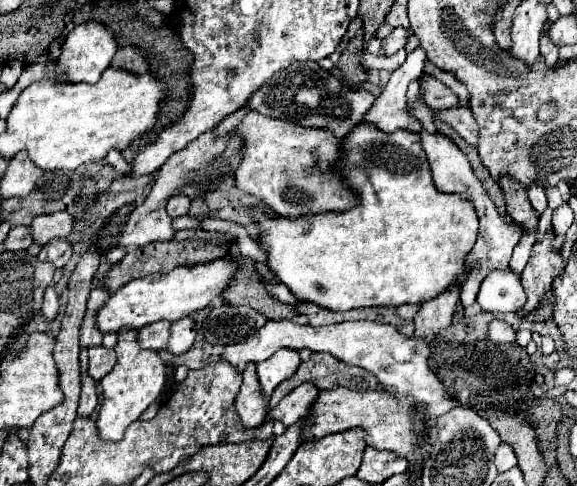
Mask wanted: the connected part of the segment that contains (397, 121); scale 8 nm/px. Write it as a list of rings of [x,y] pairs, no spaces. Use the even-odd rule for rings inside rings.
[[[417,47],[413,53],[407,55],[405,63],[393,71],[387,87],[381,91],[381,95],[375,99],[373,109],[365,115],[367,123],[373,123],[375,127],[383,131],[395,131],[395,129],[407,129],[413,133],[421,133],[423,125],[415,117],[407,113],[407,87],[411,81],[415,81],[423,73],[425,65],[425,49]]]

